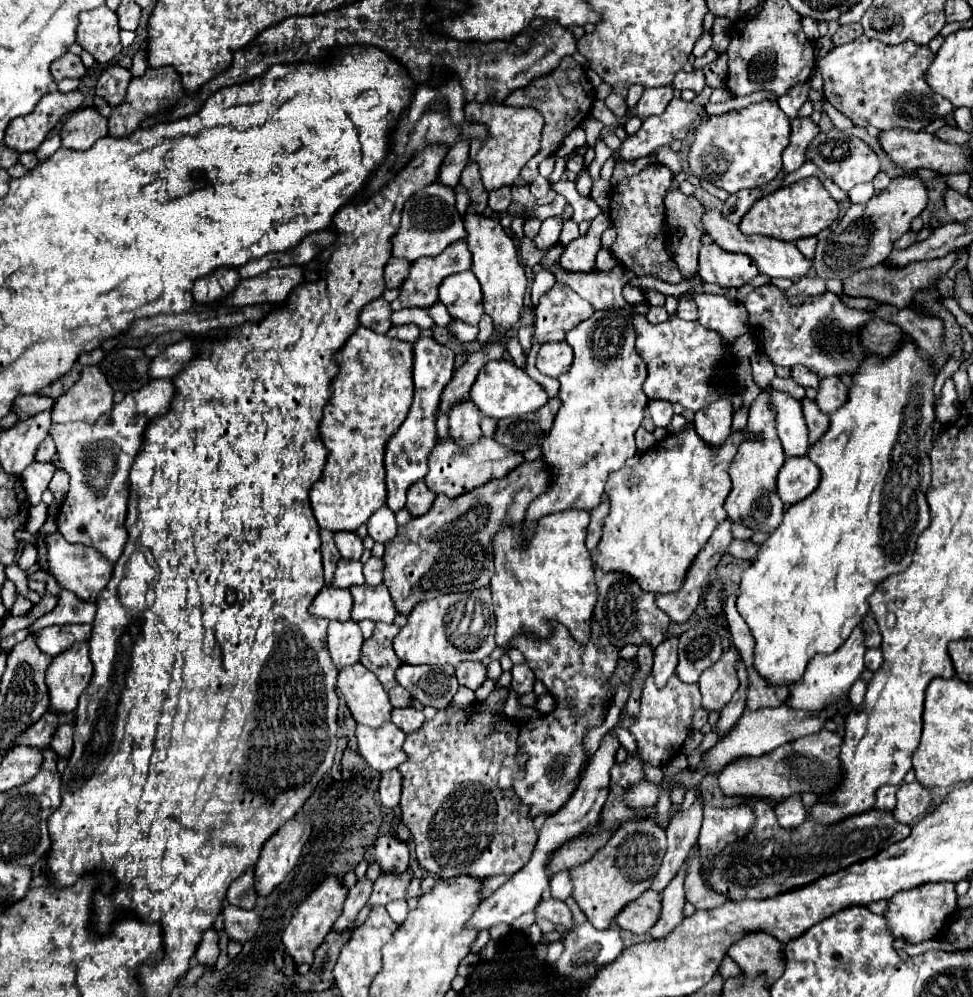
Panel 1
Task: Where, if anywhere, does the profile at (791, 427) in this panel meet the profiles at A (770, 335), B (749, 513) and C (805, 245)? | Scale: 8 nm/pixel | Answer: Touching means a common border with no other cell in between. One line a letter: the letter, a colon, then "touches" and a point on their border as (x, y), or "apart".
A: apart
B: touches (774, 424)
C: apart

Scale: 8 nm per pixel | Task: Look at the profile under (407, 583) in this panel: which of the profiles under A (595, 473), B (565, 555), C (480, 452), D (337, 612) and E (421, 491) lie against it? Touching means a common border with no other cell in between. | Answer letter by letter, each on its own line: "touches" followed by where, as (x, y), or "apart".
A: touches (541, 492)
B: touches (492, 551)
C: touches (480, 485)
D: apart
E: touches (428, 509)

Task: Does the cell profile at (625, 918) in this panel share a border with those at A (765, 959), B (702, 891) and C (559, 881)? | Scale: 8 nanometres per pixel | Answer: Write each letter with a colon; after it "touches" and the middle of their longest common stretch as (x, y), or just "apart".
A: apart
B: apart
C: apart

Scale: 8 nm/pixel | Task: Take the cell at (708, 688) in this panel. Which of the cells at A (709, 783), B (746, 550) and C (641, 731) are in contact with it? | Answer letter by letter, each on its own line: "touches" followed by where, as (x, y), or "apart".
A: apart
B: apart
C: touches (700, 694)

